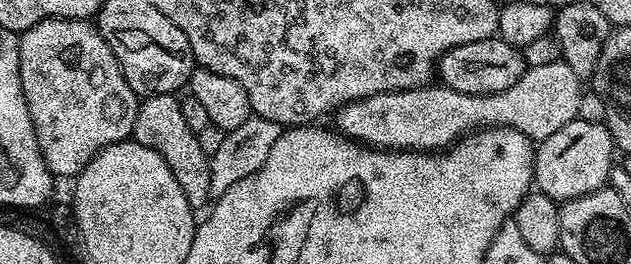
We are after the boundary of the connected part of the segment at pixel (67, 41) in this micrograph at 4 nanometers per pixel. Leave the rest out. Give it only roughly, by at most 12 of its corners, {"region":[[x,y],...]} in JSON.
{"region":[[90,20],[19,37],[39,150],[74,178],[140,98]]}

